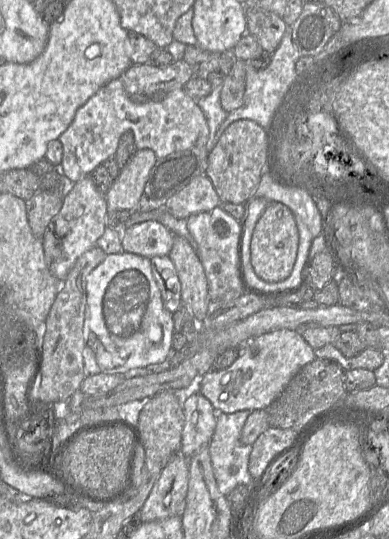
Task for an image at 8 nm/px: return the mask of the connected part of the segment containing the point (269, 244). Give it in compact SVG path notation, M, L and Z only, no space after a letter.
M271 203L258 219L251 240L251 264L265 282L287 279L294 267L299 248L299 232L292 211L282 203Z

